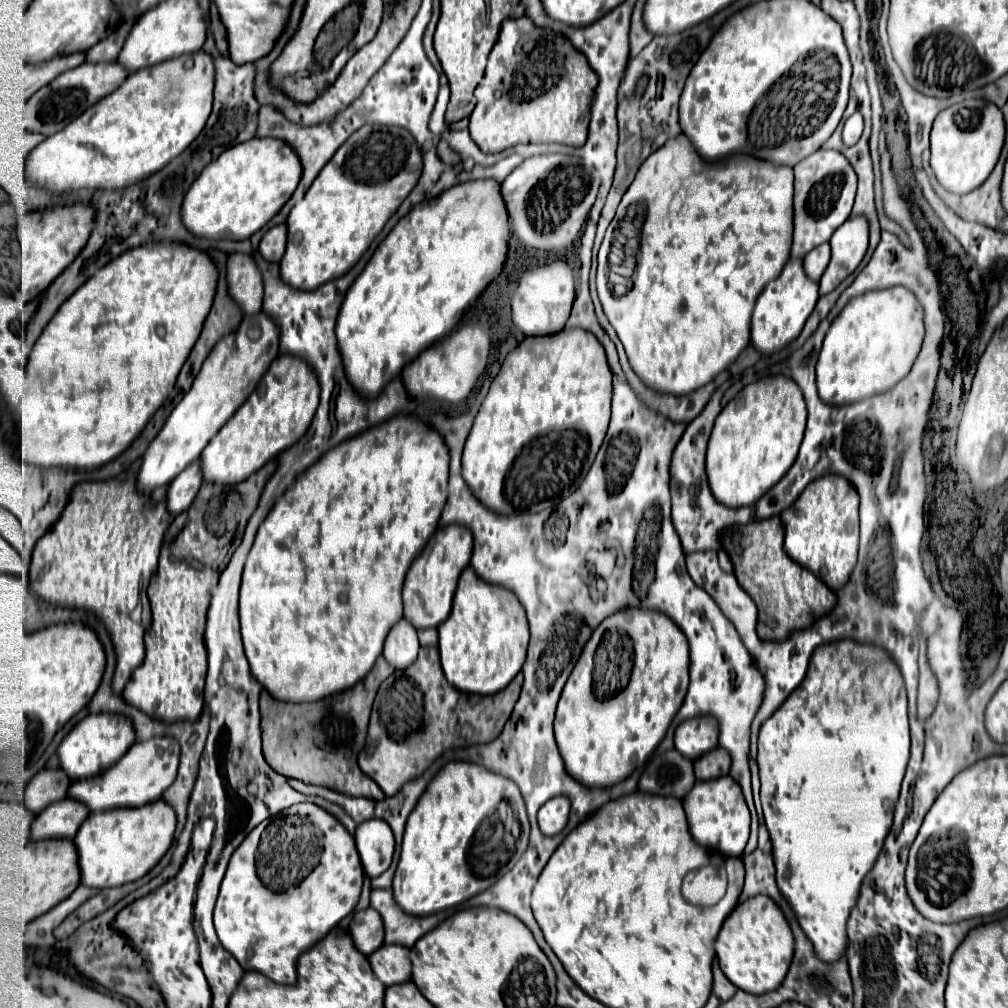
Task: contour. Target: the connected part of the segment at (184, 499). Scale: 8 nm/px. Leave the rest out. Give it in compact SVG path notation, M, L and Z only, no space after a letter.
M195 460L191 466L187 466L169 486L169 492L167 492L167 508L171 514L181 514L185 512L195 494L199 492L201 488L201 482L203 482L203 476L201 476L201 464L199 460Z

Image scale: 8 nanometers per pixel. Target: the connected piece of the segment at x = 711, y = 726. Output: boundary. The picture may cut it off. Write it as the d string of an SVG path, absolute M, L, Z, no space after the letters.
M711 716L689 718L675 730L675 748L695 760L719 744L719 724Z

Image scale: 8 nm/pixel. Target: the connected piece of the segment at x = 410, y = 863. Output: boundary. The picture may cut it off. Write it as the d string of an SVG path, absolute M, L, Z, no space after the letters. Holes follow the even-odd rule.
M449 762L445 768L429 782L427 790L419 798L417 806L407 818L403 846L401 846L401 858L399 866L393 878L393 896L397 904L413 916L427 916L445 908L451 908L455 904L461 904L475 894L487 890L491 884L495 884L503 874L507 874L515 862L521 858L521 854L527 848L529 840L529 820L523 804L523 796L513 780L507 780L501 774L495 774L487 768L481 768L479 764L471 762ZM463 766L473 766L469 772L465 772ZM505 800L505 828L503 828L503 816L497 816L499 806ZM485 820L485 832L477 832L477 828ZM517 820L517 828L511 828L509 822Z

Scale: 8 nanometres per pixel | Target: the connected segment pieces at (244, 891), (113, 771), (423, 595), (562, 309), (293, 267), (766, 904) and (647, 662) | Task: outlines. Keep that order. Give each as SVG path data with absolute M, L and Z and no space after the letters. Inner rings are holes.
M299 804L297 812L309 814L309 820L319 824L319 830L325 834L323 860L319 862L319 868L315 868L299 888L291 888L291 892L283 892L283 896L267 892L267 888L255 880L255 844L259 844L263 830L263 826L257 826L233 852L215 906L215 930L223 948L237 956L245 970L259 970L279 984L297 982L299 956L323 940L323 936L341 918L353 912L363 886L359 852L353 836L343 828L343 824L315 804Z
M151 738L147 742L137 742L129 752L113 764L107 772L77 780L69 788L69 796L89 806L91 812L101 812L109 808L137 808L155 802L163 792L175 782L175 772L179 766L179 742L171 738Z
M451 524L451 526L439 528L437 534L429 538L423 552L413 560L403 586L403 606L405 606L405 618L417 630L433 628L433 626L439 626L443 620L447 620L451 612L453 594L457 590L459 574L469 566L471 552L473 552L471 530L459 524ZM423 610L427 612L427 616L423 616Z
M557 260L533 270L527 270L521 280L519 286L511 298L511 318L513 324L525 334L525 336L545 336L545 334L555 334L559 330L563 330L571 306L573 306L573 298L575 298L575 276L573 270Z
M365 124L353 132L287 218L289 240L281 260L281 278L297 290L315 290L347 274L409 196L421 168L421 150L409 130Z
M753 896L737 904L737 908L727 916L721 932L715 940L715 950L723 974L739 988L749 994L765 994L783 982L791 958L793 958L795 940L791 928L781 908L769 896Z
M625 608L617 612L615 616L607 618L605 622L595 628L593 636L589 642L583 646L583 652L563 688L559 706L557 706L557 716L555 716L555 740L559 746L559 752L565 760L567 772L581 782L583 786L589 788L605 788L613 786L621 780L625 780L637 766L641 766L647 756L657 748L657 744L665 738L665 732L677 714L677 710L683 704L683 698L687 694L689 686L689 644L681 628L663 612L657 610L643 610L643 608ZM605 630L623 630L631 636L633 640L633 672L631 680L625 690L621 690L617 696L611 700L597 700L593 694L593 654L597 650L597 644L601 642L601 632Z

